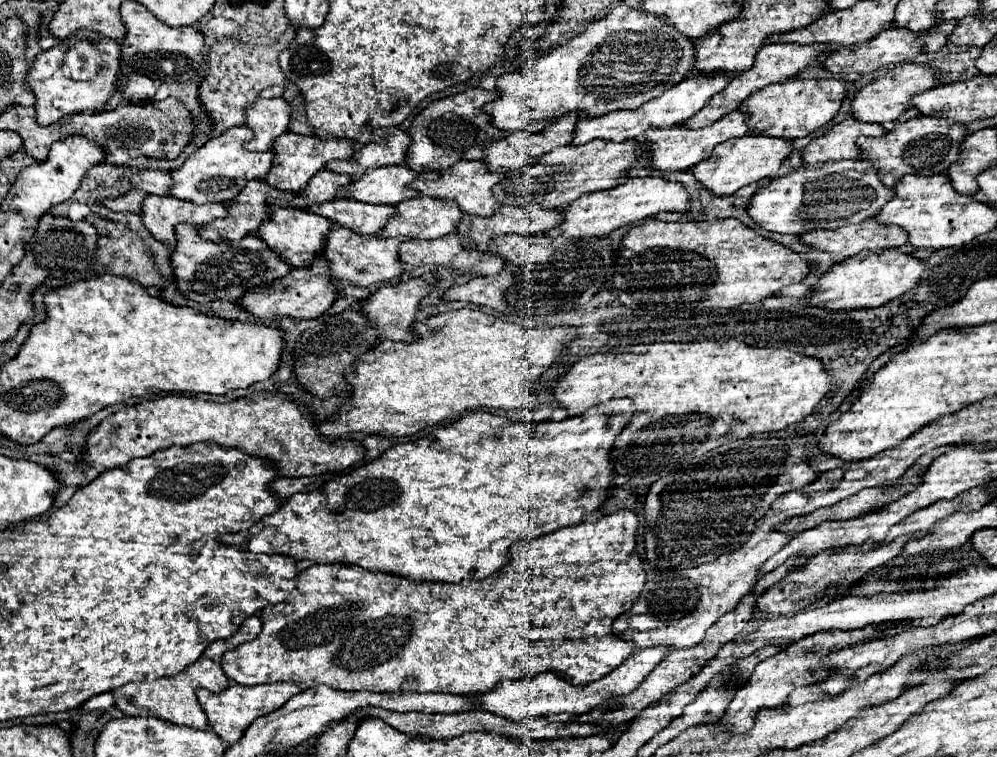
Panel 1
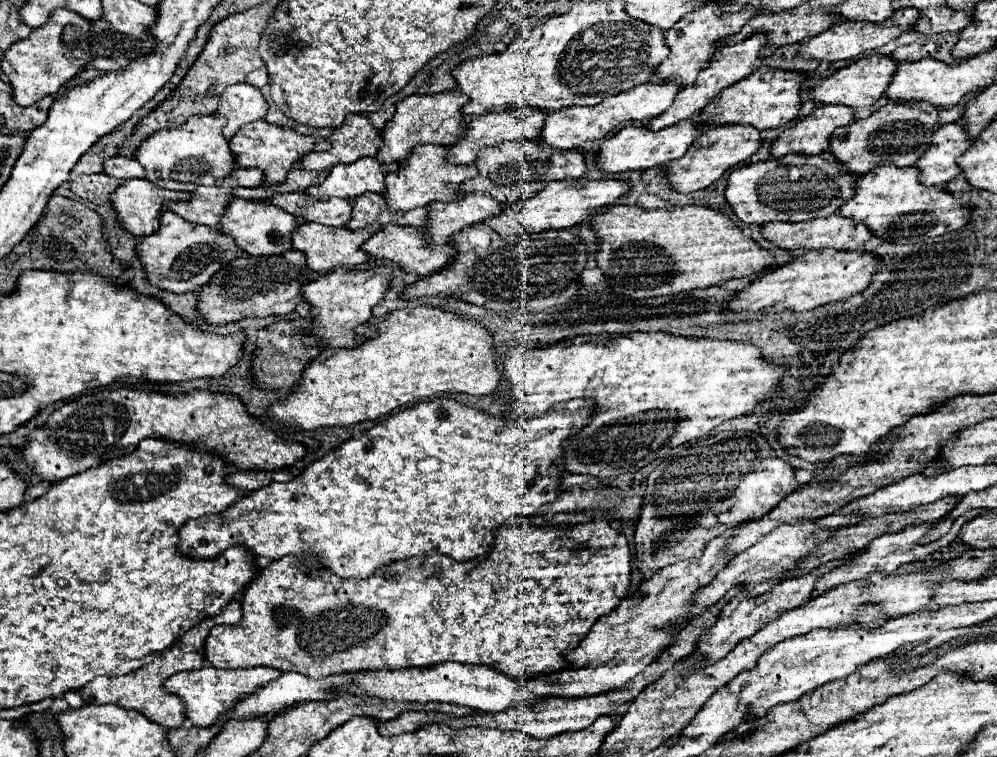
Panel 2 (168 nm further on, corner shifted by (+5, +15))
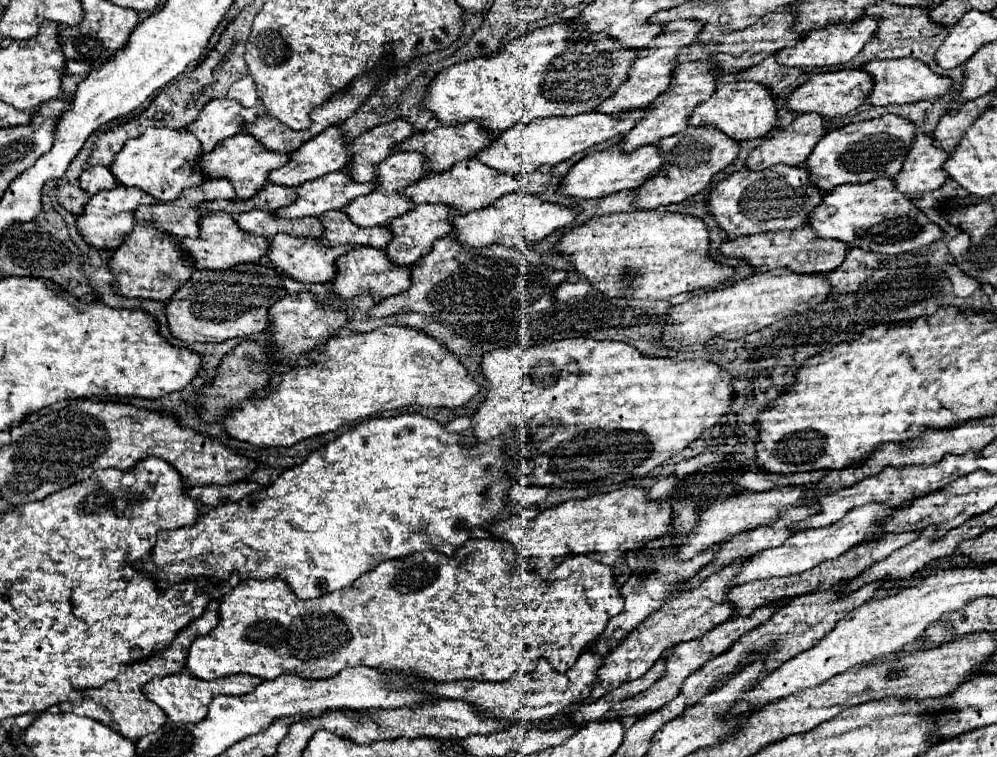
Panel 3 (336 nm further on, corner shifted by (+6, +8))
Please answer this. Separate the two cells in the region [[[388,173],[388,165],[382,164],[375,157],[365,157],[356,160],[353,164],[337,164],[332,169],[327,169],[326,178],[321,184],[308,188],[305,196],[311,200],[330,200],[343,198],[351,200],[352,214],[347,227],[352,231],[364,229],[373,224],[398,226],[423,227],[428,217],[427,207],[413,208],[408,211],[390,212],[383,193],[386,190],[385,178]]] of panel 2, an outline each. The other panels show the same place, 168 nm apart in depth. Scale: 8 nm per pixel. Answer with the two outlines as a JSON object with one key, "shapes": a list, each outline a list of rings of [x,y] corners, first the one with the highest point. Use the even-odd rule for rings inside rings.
{"shapes":[[[[365,157],[353,164],[337,164],[327,169],[321,184],[308,188],[305,196],[311,200],[343,198],[355,200],[366,193],[383,194],[386,190],[385,178],[388,165],[375,157]]],[[[366,193],[351,200],[352,214],[347,227],[352,231],[364,229],[373,224],[423,227],[428,217],[427,207],[408,211],[390,212],[383,194]]]]}

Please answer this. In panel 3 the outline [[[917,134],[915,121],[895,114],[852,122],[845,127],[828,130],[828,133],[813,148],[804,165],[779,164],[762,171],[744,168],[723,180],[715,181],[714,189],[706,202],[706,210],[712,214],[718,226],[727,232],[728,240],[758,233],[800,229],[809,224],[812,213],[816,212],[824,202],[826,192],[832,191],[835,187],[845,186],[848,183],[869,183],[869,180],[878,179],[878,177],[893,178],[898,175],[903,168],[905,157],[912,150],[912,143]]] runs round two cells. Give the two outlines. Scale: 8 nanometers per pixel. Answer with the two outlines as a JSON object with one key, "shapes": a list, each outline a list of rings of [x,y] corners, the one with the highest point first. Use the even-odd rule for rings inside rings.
{"shapes":[[[[895,114],[852,122],[845,127],[828,130],[804,163],[813,184],[826,192],[848,183],[869,183],[878,177],[895,177],[903,168],[918,134],[915,121]]],[[[774,165],[762,171],[744,168],[714,183],[706,210],[718,226],[728,234],[728,240],[739,236],[781,230],[794,231],[809,224],[812,213],[824,202],[826,191],[813,184],[811,173],[804,165]]]]}

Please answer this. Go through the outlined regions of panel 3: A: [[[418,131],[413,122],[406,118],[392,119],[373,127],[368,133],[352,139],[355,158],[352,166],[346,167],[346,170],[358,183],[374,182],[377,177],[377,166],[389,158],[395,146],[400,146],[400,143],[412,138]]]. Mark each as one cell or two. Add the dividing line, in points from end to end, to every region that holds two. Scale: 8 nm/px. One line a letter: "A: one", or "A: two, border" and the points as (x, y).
A: one

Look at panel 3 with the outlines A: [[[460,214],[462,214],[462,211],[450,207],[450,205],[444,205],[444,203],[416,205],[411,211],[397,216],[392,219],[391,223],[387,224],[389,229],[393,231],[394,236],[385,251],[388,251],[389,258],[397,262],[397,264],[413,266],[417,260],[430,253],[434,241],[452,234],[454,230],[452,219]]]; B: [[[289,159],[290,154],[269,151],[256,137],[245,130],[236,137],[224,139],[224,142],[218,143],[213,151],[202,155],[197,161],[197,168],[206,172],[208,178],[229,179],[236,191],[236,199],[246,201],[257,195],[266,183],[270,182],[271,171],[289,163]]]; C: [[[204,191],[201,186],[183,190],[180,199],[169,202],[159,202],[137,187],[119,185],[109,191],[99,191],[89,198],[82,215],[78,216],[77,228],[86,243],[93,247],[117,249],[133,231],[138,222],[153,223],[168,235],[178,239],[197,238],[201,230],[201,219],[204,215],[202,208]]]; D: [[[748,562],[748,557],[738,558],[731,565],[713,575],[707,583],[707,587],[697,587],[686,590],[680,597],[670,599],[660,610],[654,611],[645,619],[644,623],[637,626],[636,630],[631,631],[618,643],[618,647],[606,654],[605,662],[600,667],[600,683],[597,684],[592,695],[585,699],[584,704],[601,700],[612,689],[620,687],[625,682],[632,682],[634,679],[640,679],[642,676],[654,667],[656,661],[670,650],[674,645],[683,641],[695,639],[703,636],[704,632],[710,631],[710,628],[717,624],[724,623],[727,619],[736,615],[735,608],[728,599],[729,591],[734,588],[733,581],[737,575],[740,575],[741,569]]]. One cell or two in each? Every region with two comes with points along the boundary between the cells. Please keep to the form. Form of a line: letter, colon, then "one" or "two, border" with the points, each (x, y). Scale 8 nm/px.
A: one
B: one
C: two, border (160, 202), (139, 206), (134, 211), (134, 217), (137, 222)
D: one

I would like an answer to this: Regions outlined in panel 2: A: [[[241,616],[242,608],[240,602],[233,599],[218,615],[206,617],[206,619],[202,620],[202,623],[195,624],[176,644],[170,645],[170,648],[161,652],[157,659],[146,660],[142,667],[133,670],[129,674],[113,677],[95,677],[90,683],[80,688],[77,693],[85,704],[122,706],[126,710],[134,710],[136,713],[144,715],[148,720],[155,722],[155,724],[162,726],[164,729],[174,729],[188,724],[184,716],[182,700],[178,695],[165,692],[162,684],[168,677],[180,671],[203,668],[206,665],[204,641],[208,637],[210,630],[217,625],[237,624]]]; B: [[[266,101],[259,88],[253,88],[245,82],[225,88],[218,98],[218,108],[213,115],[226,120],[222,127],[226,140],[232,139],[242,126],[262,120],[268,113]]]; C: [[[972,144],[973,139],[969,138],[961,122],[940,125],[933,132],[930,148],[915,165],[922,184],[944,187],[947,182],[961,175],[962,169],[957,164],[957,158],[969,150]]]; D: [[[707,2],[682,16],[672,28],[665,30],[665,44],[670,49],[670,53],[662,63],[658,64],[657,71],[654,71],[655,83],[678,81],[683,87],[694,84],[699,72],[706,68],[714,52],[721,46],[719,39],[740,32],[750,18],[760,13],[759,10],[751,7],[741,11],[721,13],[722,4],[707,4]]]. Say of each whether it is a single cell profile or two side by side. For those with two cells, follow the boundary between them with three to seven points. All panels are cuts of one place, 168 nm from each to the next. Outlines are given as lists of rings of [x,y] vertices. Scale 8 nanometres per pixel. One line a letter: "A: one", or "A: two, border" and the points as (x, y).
A: one
B: one
C: one
D: one

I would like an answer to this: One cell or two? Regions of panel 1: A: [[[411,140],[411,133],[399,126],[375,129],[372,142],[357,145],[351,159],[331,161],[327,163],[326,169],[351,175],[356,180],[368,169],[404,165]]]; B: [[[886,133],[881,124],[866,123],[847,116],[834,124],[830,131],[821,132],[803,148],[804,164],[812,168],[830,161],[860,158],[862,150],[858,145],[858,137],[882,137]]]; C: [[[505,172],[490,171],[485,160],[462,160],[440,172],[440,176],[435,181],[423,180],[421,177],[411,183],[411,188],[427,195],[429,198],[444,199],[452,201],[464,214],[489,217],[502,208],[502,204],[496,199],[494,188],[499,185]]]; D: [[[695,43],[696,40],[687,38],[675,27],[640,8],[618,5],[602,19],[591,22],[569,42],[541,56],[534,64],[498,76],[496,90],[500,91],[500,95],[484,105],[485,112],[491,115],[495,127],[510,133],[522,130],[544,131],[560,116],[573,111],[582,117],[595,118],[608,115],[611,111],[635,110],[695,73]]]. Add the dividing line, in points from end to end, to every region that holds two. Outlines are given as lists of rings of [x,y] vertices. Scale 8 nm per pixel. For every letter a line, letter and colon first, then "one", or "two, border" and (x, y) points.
A: one
B: one
C: one
D: one

